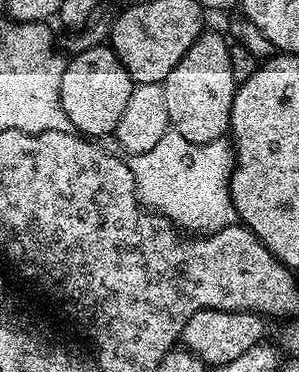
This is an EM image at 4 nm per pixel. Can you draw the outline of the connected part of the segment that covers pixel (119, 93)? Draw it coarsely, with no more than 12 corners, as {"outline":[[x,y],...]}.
{"outline":[[100,43],[61,75],[71,129],[110,138],[135,89]]}

